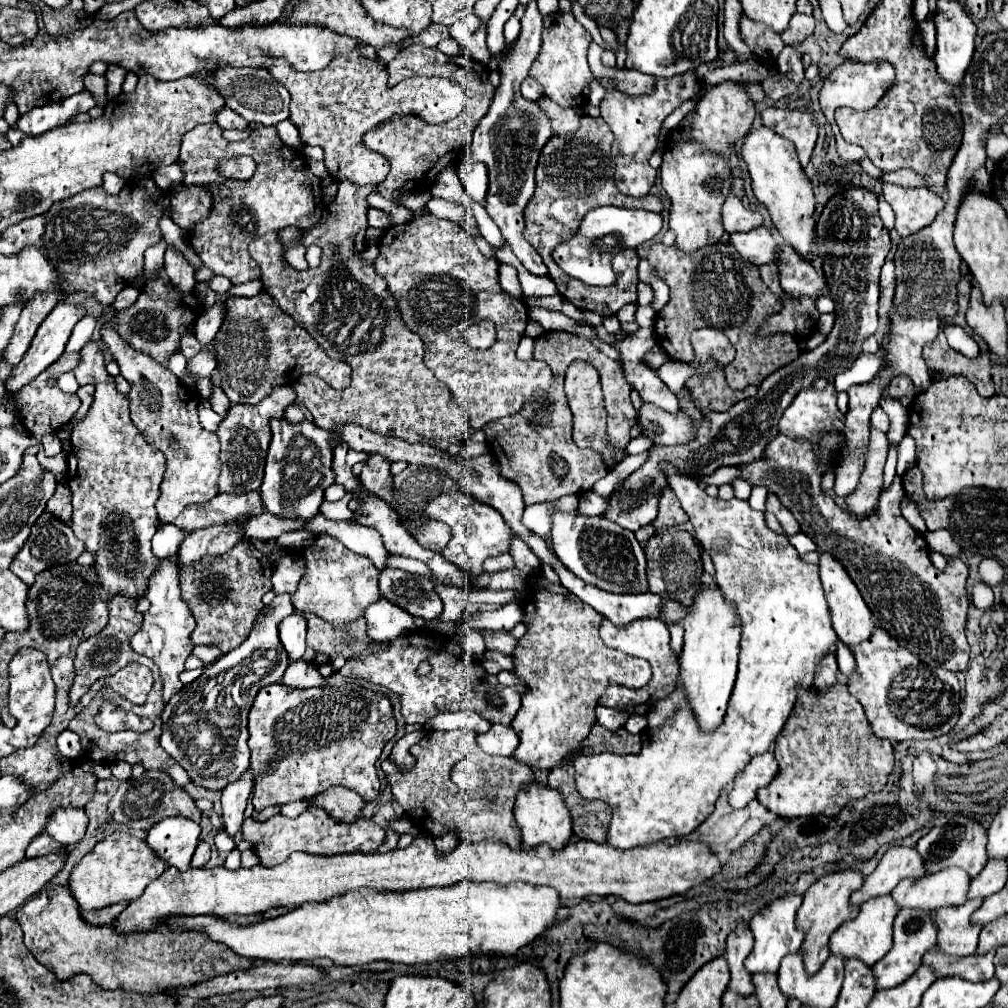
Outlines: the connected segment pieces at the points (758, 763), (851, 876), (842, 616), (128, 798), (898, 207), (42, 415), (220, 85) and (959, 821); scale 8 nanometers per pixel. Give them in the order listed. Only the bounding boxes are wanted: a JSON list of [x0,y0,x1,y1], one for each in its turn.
[[729,752,777,808],[797,870,863,972],[819,554,875,646],[109,770,201,830],[883,184,945,238],[15,354,81,440],[217,68,289,126],[915,814,987,878]]

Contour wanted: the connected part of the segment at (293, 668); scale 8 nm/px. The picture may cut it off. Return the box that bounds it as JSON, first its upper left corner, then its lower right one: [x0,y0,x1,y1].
[283,660,325,688]

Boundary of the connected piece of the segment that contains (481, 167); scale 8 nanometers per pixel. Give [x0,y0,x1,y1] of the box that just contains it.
[459,158,487,202]

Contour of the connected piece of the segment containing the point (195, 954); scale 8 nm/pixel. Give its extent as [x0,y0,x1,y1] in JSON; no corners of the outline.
[17,886,255,994]

